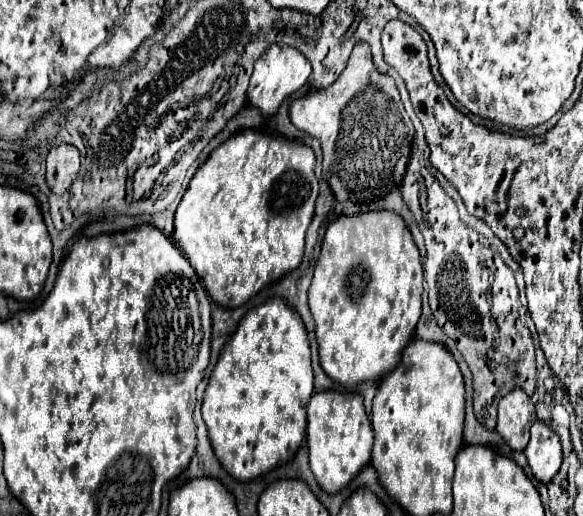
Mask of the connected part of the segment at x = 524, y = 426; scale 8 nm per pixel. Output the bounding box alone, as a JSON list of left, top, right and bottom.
[497,389,535,451]

